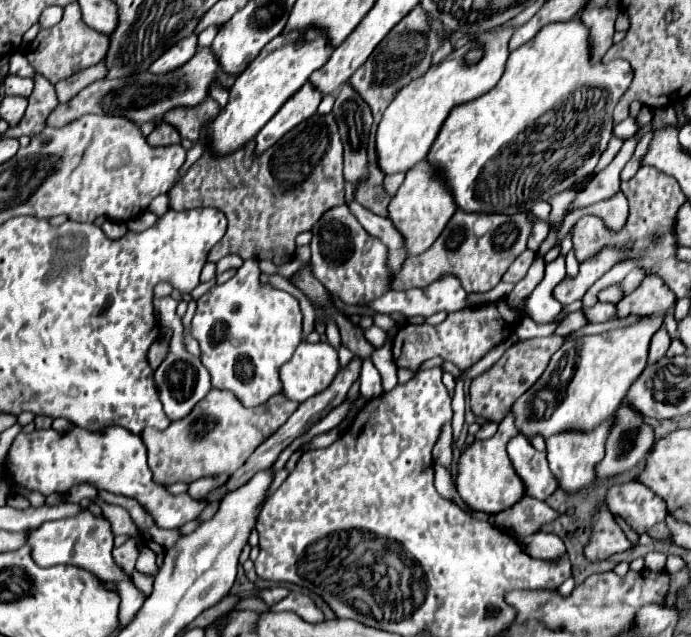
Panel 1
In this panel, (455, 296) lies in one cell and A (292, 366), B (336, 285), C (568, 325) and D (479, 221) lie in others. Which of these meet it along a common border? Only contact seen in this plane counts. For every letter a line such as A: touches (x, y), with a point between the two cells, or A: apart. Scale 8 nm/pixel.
A: apart
B: touches (379, 296)
C: apart
D: touches (433, 281)

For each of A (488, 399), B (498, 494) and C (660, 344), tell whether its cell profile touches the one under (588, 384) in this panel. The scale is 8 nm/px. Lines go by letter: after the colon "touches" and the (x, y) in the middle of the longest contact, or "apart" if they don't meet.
A: touches (537, 379)
B: touches (514, 422)
C: touches (650, 342)

